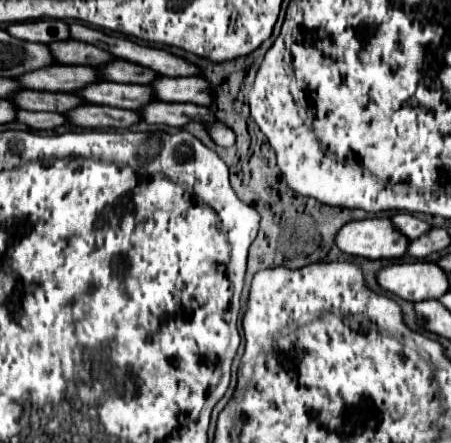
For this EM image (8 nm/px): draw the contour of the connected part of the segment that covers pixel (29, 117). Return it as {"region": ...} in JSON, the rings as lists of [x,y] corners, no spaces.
{"region":[[[20,109],[16,119],[36,131],[52,131],[60,125],[68,125],[68,117],[60,115],[60,113],[32,113],[32,111]]]}

